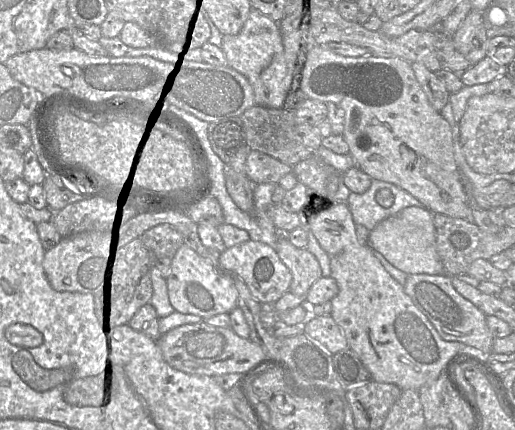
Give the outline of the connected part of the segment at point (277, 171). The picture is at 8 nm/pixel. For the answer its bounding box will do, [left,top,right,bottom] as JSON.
[246,151,292,188]

